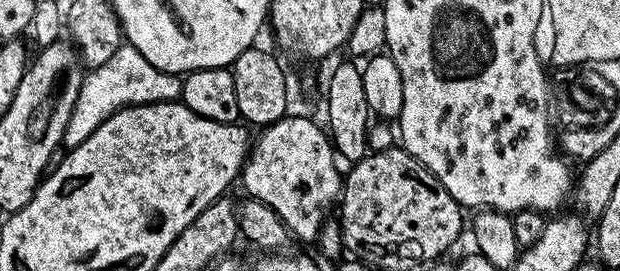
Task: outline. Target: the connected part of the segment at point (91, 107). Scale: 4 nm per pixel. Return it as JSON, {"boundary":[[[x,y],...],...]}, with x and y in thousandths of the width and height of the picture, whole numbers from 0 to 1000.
{"boundary":[[[195,166],[190,196],[171,225],[171,240],[147,251],[137,273],[135,306],[129,321],[129,354],[119,387],[119,417],[103,491],[103,528],[111,546],[124,542],[158,461],[165,461],[187,410],[200,395],[227,395],[232,380],[269,380],[284,373],[294,351],[294,292],[287,277],[271,277],[266,262],[248,255],[223,181]]]}

